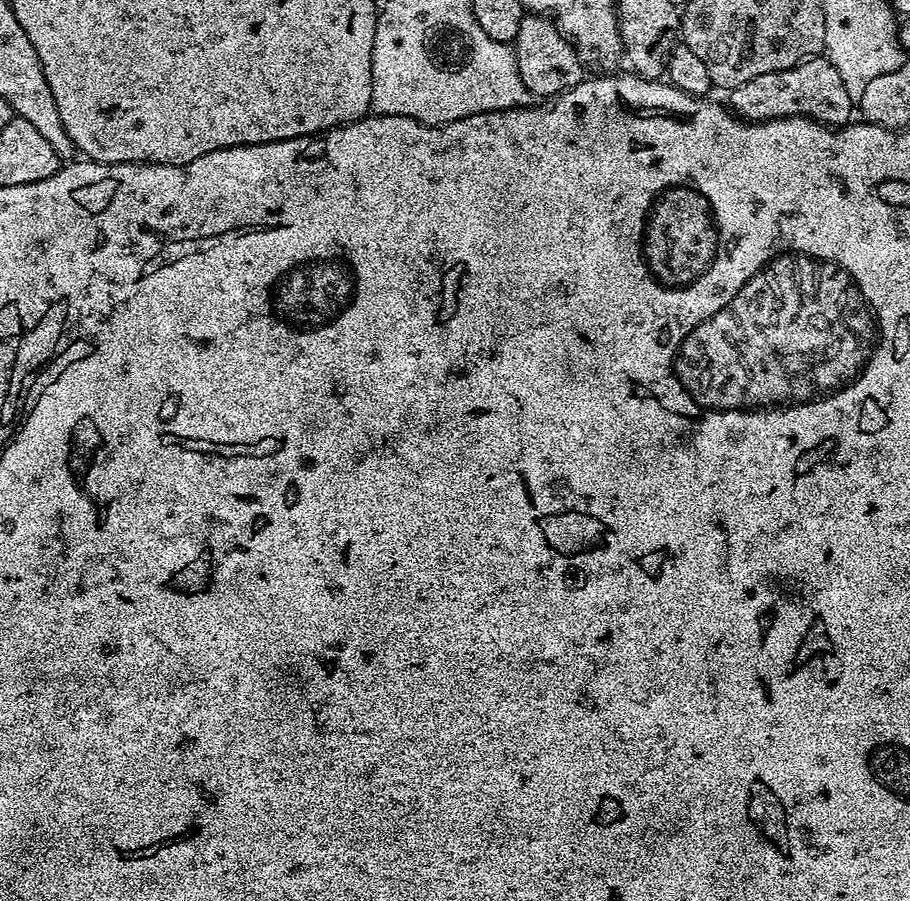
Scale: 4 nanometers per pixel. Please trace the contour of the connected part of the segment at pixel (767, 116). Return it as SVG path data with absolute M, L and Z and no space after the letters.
M820 54L770 74L758 74L758 78L750 78L750 82L742 82L742 86L731 89L730 96L735 115L749 122L777 120L780 116L806 116L819 124L843 126L853 119L854 101L850 94L846 94L842 77L832 63Z

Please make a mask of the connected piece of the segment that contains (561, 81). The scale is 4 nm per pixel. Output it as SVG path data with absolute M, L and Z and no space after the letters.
M525 14L514 41L514 51L522 82L533 97L555 98L585 79L585 65L573 48L571 40L547 15Z

